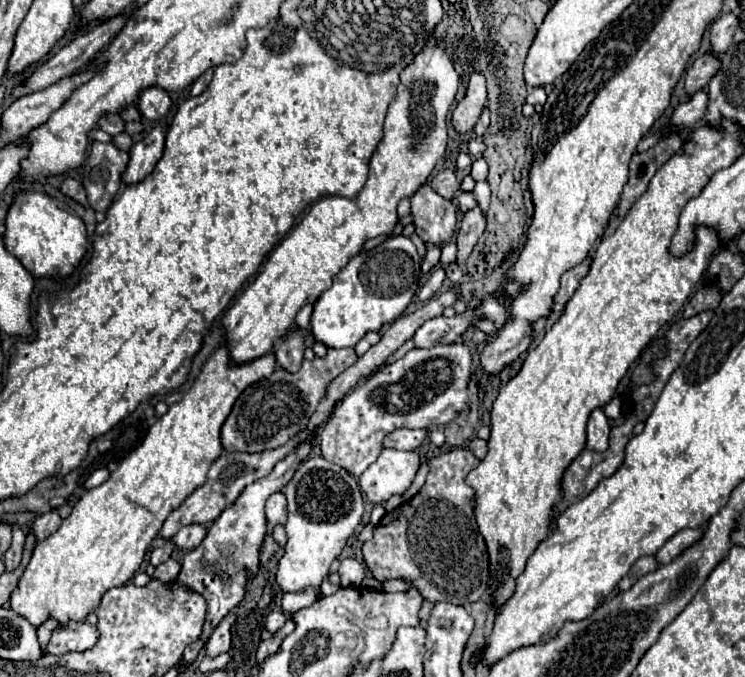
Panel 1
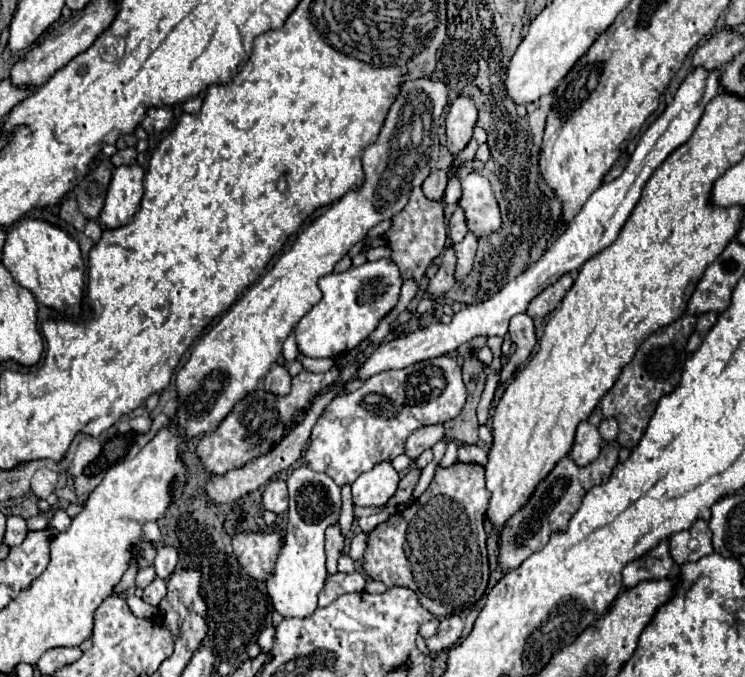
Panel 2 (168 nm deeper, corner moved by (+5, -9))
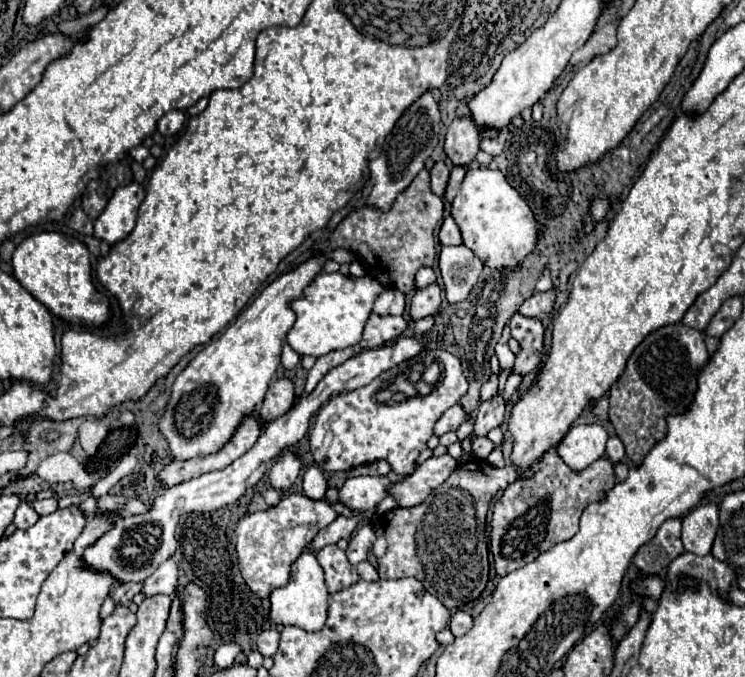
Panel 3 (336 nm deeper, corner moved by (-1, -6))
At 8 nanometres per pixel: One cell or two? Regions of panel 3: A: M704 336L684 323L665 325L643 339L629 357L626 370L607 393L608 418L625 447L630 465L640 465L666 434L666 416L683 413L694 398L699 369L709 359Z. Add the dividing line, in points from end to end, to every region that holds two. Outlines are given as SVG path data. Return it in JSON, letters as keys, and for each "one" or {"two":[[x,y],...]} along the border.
{"A":"one"}

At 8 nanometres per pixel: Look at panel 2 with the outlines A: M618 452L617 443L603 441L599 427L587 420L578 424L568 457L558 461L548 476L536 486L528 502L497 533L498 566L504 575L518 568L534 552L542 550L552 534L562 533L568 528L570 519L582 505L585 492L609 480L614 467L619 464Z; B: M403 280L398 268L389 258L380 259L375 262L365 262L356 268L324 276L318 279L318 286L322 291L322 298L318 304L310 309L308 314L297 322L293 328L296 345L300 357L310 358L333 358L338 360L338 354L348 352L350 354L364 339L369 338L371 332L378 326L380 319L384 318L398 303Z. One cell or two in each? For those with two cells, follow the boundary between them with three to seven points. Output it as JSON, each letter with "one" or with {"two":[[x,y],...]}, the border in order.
{"A":{"two":[[604,442],[597,458],[585,465],[579,466],[568,457]]},"B":"one"}

